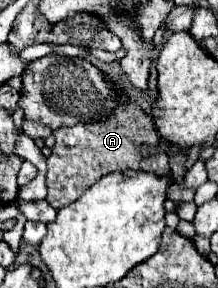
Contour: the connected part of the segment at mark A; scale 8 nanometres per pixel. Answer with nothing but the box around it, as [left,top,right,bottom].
[46,101,170,209]

